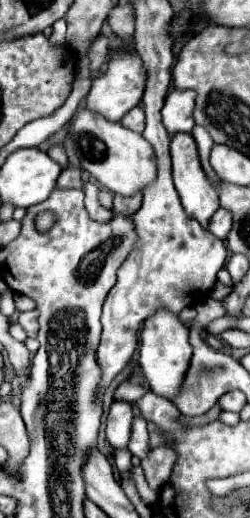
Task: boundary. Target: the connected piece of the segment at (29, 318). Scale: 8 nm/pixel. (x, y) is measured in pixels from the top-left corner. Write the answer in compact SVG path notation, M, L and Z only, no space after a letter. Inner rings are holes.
M31 310L31 312L23 312L23 314L19 316L19 320L17 320L17 322L23 326L23 330L27 332L29 338L37 338L37 330L39 330L37 316L39 316L39 312L37 312L37 310Z

